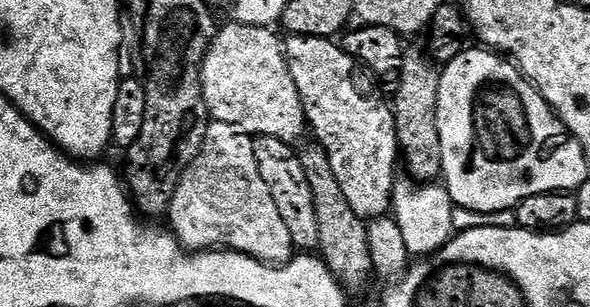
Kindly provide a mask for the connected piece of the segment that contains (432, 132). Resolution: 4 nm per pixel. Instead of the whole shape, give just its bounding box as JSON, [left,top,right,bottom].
[391,53,444,184]

